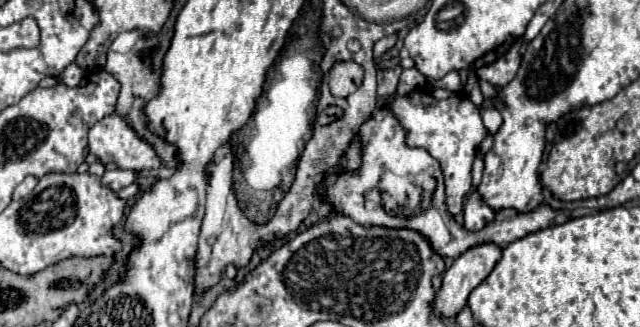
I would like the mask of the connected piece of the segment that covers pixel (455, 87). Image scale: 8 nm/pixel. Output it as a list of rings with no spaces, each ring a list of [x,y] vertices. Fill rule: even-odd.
[[[451,71],[439,80],[432,80],[430,81],[430,85],[432,87],[443,88],[456,92],[459,92],[463,88],[458,71]]]

